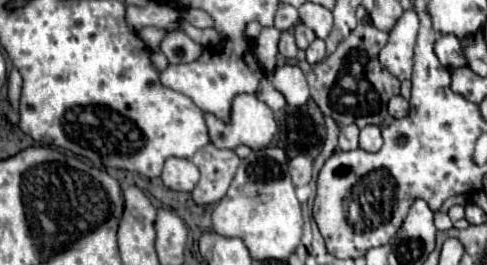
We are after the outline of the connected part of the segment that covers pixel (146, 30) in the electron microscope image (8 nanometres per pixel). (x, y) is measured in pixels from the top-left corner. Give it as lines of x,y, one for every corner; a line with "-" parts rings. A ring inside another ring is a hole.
143,27
143,29
139,31
139,37
145,41
145,45
147,45
149,49
159,47
159,43
161,43
161,39
163,39
165,35
167,35
165,29
155,29
155,27

